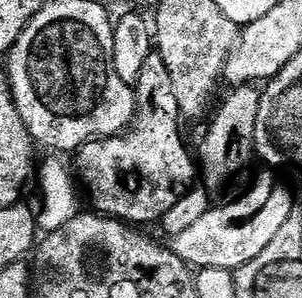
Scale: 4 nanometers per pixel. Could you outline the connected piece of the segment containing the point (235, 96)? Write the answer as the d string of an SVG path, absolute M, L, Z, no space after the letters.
M247 85L231 92L223 99L219 108L214 108L215 117L211 121L211 129L203 139L203 148L198 158L201 160L201 175L207 178L207 183L215 187L226 175L235 175L247 167L247 162L256 158L255 130L257 129L257 109L261 109L261 94L258 90L250 91Z

